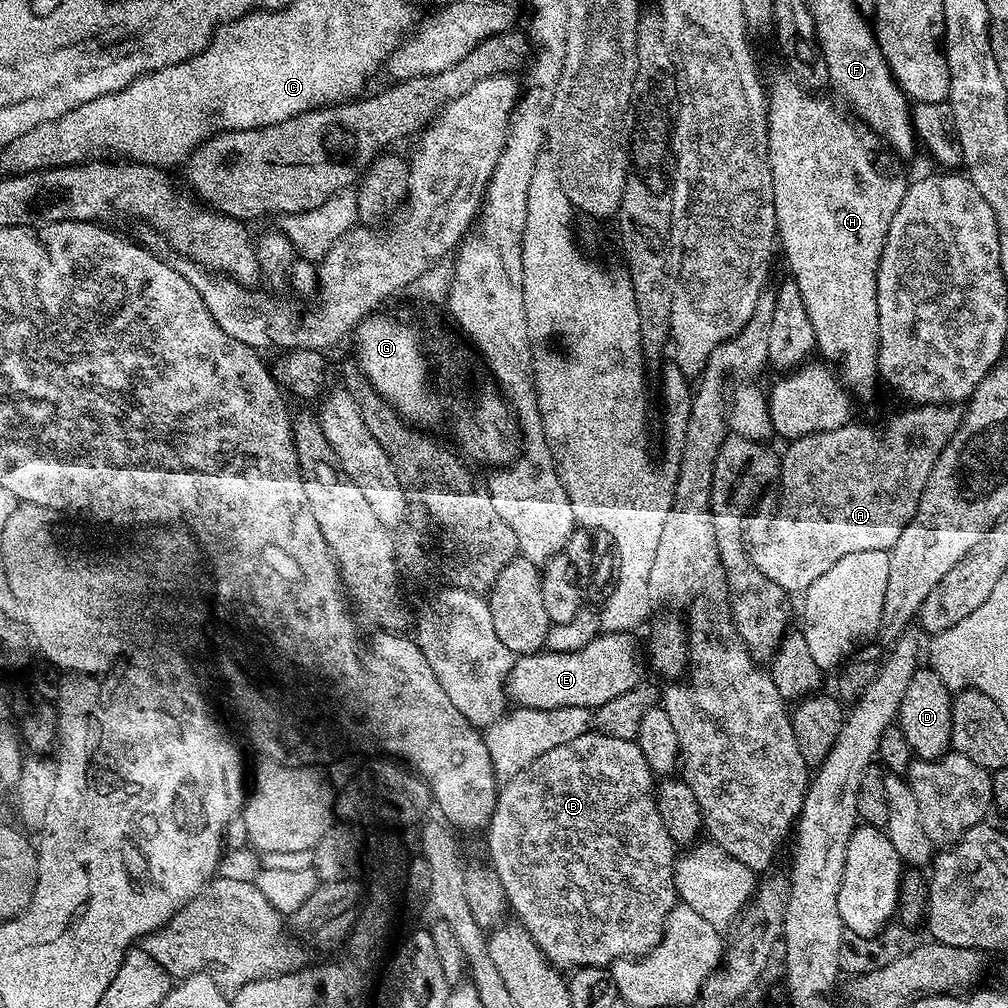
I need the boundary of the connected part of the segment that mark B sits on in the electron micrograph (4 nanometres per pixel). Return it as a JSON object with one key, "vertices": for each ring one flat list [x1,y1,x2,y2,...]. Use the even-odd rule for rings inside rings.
{"vertices":[[589,730,576,740,550,750,515,780,517,780,516,783,510,785,504,792,502,790,497,797,492,823,486,832,489,856,487,859,505,883,511,907,515,913,517,910,520,914,519,921,538,942,548,961,561,970,607,969,618,960,639,958,654,951,664,937,668,916,676,909,678,903,676,892,678,851,676,852,677,845,669,834,658,808,655,797,656,775,650,770,640,745,635,740,612,737,599,730]]}

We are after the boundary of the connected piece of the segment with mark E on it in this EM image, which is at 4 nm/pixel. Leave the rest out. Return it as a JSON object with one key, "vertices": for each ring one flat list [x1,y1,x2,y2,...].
{"vertices":[[604,632,581,652,541,650,530,656,521,656,513,665,506,691,521,708,536,708,538,711,555,708,597,710,611,699,645,683,646,660,641,649,640,652,636,649,634,637,632,632]]}

